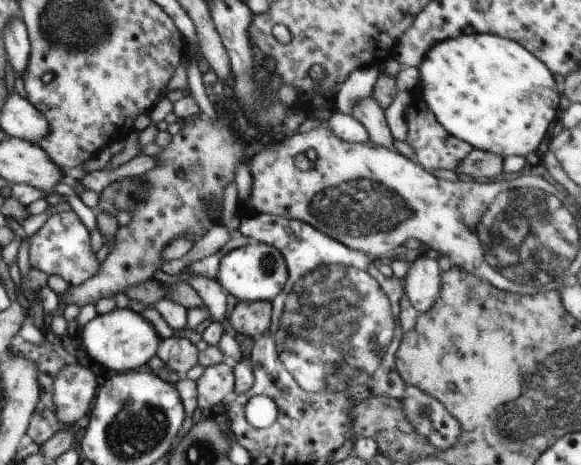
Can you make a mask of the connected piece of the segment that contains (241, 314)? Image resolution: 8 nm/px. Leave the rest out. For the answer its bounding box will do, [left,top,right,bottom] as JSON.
[229,301,273,341]

